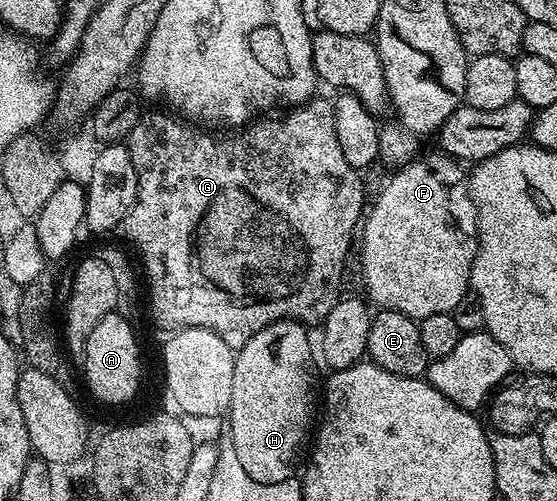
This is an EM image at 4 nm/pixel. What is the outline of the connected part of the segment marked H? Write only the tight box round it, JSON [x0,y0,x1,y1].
[226,318,314,484]

